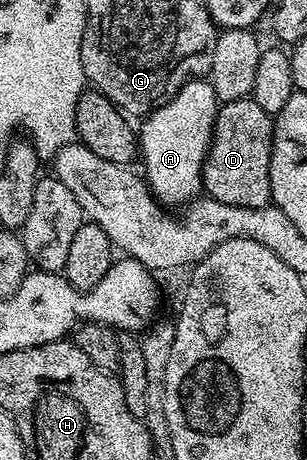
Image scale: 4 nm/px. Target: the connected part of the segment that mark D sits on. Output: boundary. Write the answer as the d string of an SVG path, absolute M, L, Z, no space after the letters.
M251 98L226 101L216 110L212 144L204 159L202 188L213 200L231 206L266 207L272 204L270 162L274 120Z

